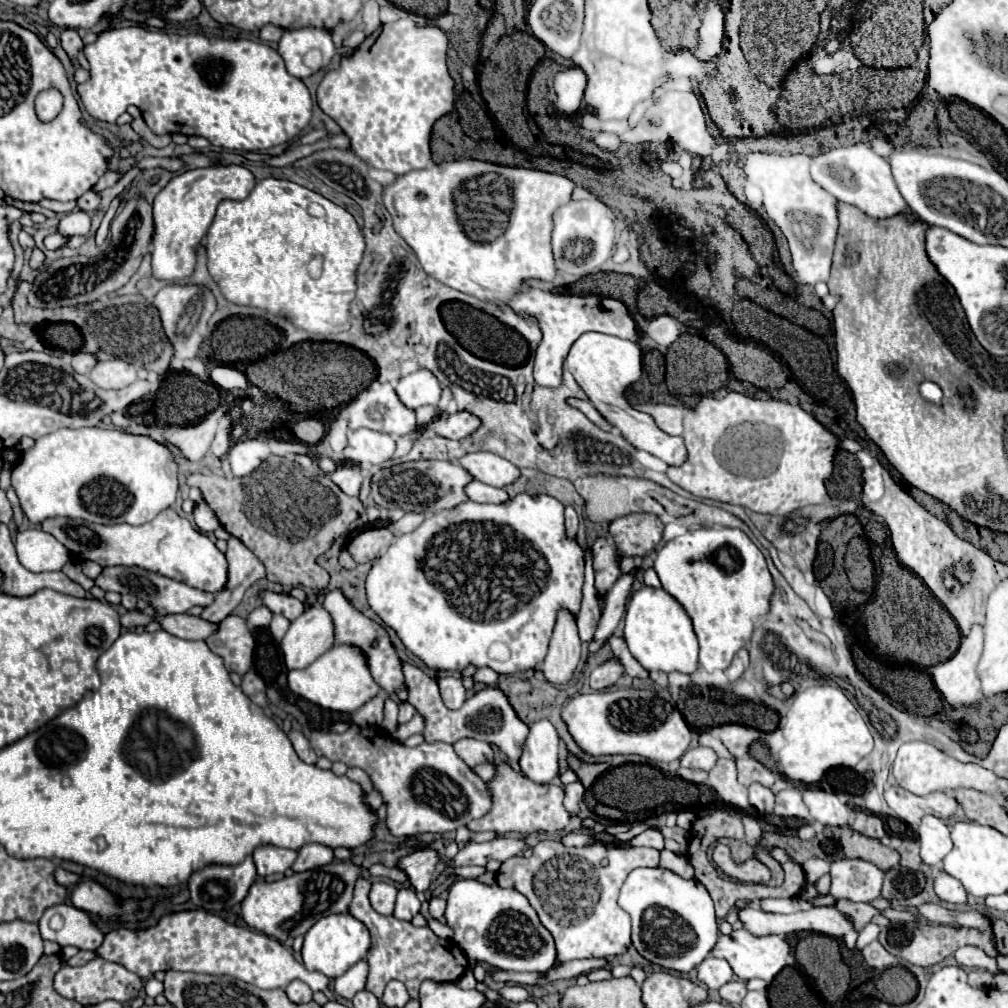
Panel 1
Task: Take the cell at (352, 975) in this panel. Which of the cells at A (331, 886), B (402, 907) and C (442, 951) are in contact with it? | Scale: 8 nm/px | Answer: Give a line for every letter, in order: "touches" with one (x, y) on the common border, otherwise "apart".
A: apart
B: apart
C: touches (367, 973)

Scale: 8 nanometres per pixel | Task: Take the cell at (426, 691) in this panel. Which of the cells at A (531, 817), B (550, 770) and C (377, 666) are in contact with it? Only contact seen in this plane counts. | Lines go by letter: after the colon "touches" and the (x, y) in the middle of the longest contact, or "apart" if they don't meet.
A: touches (512, 766)
B: touches (522, 749)
C: touches (403, 675)

